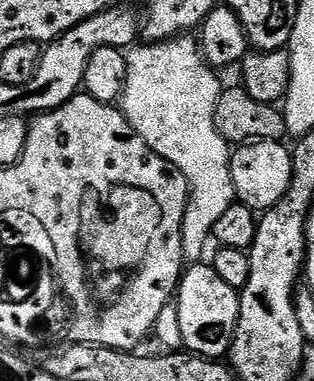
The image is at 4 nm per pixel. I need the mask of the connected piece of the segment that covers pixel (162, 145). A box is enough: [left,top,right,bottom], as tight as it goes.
[120,36,235,260]

